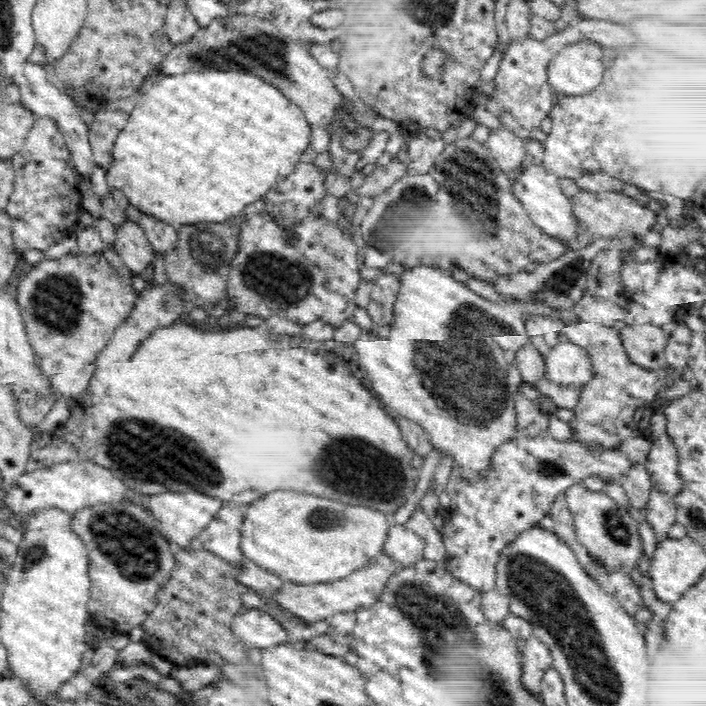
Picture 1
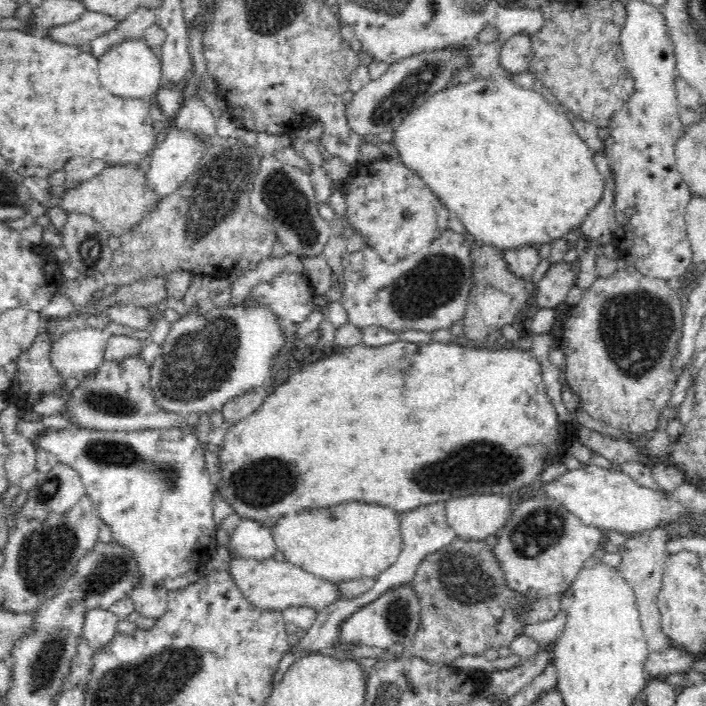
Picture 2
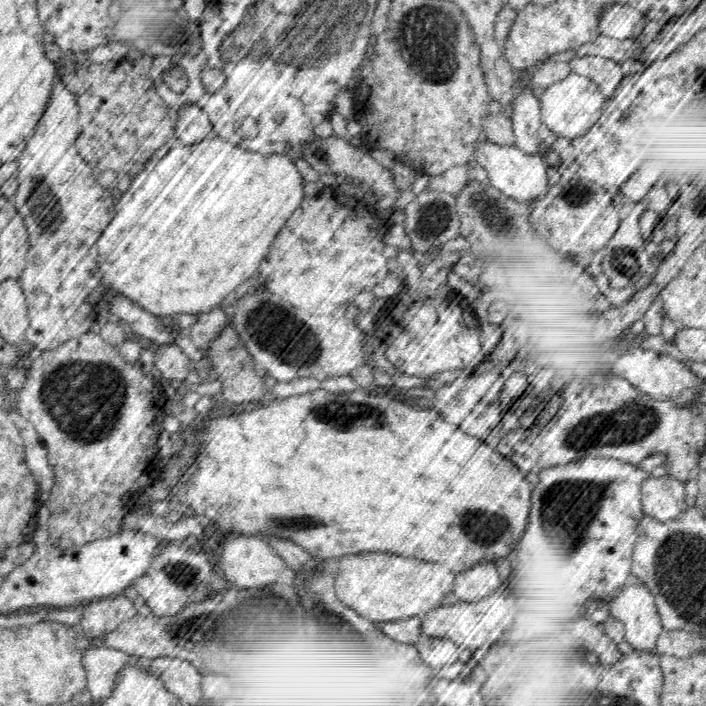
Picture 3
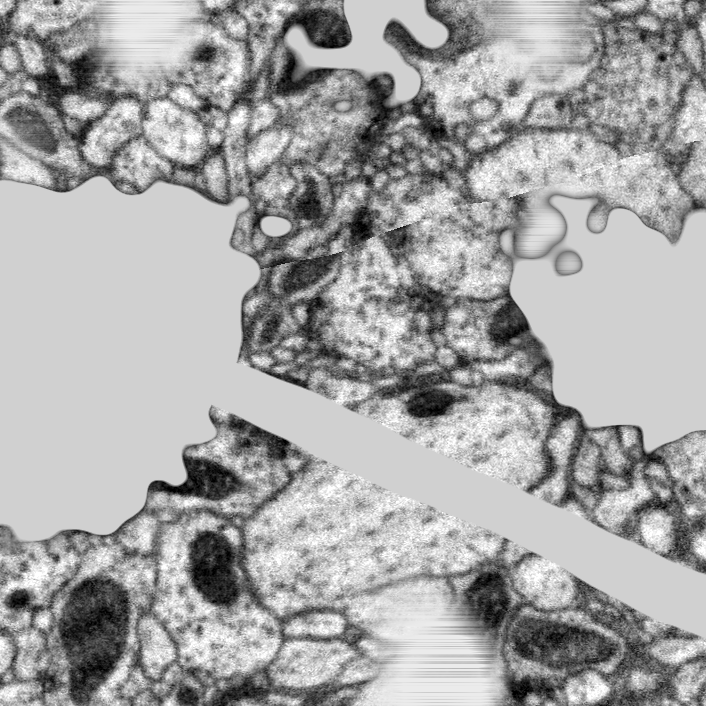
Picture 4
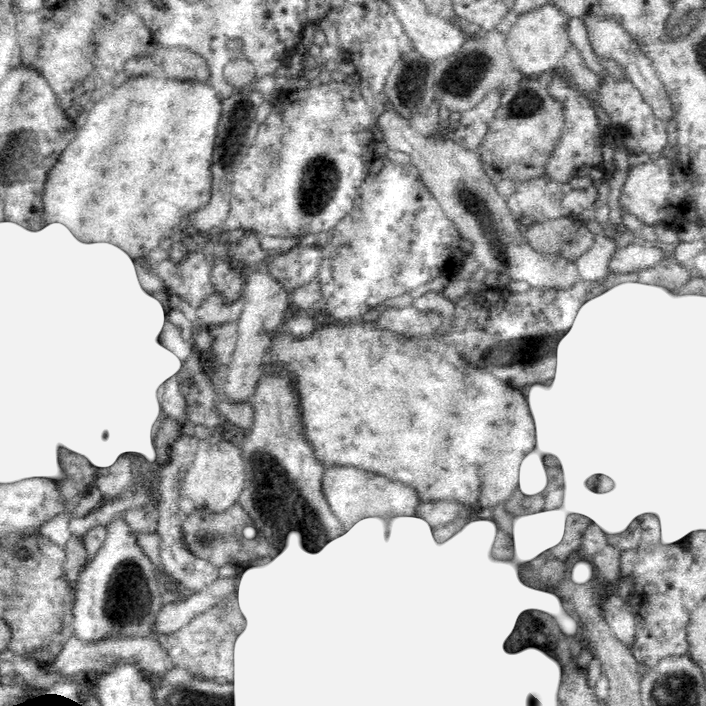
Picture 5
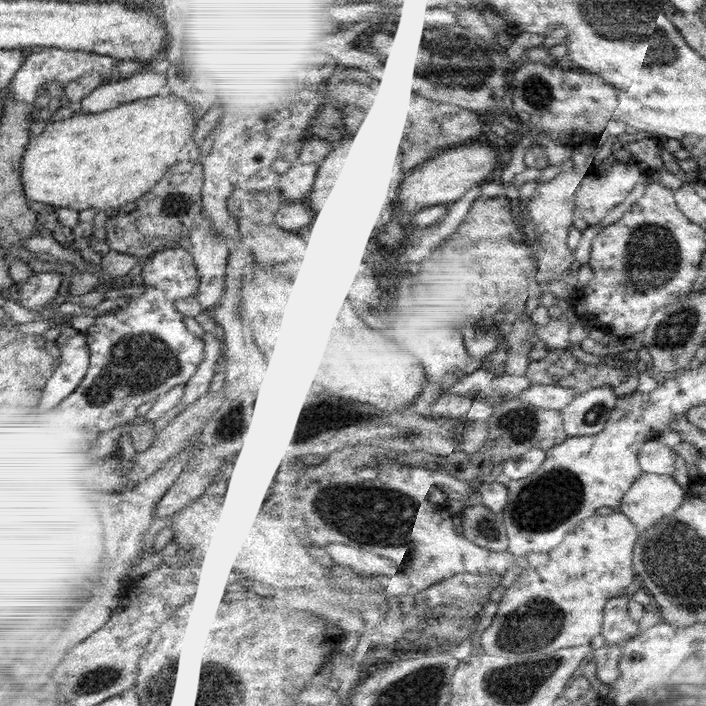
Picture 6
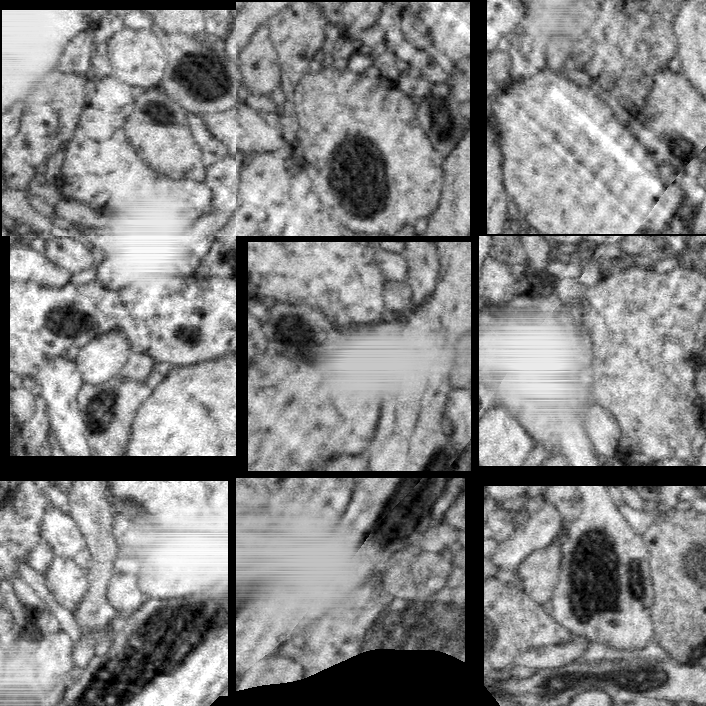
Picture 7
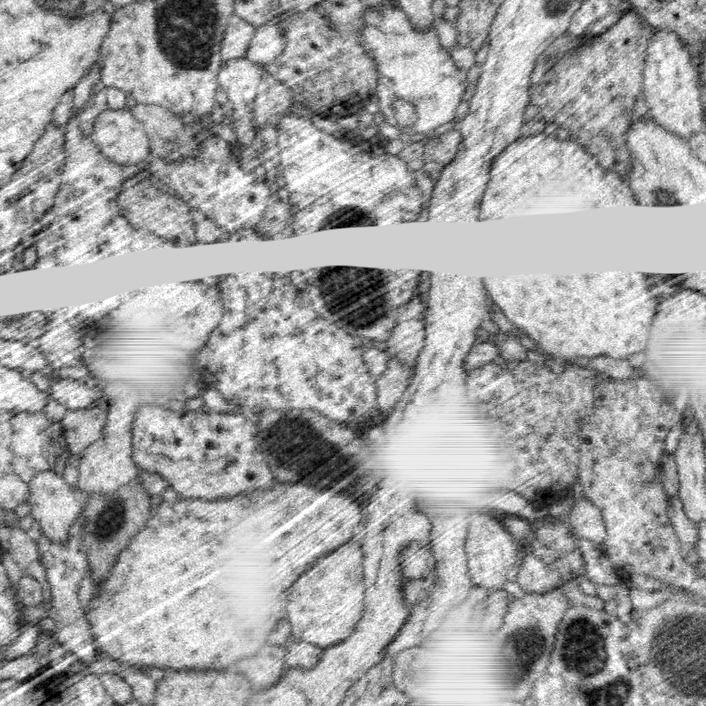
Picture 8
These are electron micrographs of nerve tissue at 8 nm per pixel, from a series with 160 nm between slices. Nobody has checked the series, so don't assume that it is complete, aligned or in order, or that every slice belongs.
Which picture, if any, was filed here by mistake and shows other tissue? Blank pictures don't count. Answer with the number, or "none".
6

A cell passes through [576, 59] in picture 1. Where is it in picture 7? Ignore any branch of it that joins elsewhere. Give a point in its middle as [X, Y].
[137, 58]

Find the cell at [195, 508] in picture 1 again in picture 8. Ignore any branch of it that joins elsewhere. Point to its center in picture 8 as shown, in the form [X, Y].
[491, 551]

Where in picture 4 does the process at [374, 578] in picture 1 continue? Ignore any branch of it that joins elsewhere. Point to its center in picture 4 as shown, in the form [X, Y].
[303, 663]

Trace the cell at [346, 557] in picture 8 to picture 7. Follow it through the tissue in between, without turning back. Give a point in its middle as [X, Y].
[307, 506]

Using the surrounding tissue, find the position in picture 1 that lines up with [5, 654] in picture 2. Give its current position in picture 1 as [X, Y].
[641, 672]

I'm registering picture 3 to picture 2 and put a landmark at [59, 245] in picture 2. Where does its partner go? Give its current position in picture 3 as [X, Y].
[651, 267]

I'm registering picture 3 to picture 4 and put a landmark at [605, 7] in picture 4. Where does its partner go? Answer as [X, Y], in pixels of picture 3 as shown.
[147, 38]

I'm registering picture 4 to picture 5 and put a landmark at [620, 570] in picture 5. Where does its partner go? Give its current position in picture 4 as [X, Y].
[145, 705]

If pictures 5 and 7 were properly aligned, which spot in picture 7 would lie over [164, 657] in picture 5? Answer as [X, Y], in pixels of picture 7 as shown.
[561, 641]

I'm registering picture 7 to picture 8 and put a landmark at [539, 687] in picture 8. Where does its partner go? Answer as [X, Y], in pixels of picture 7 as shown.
[551, 597]

